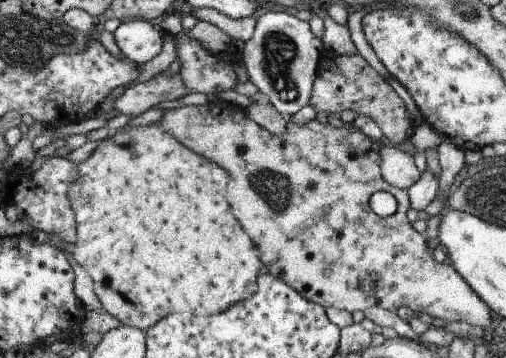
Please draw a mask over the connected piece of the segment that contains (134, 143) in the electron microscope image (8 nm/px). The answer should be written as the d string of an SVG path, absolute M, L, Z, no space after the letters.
M158 122L144 126L120 127L118 124L110 127L109 135L106 135L88 157L77 163L77 179L67 187L67 199L71 203L75 220L75 241L70 244L69 257L75 261L92 281L95 297L99 300L101 309L105 310L113 319L117 319L123 326L131 326L144 332L153 327L157 321L161 321L167 315L173 313L185 313L186 315L199 316L211 315L225 311L237 301L243 301L251 297L257 291L257 277L261 269L261 261L253 242L249 239L239 223L233 219L231 209L223 197L225 185L229 179L228 173L215 163L181 145L171 133L163 131Z

